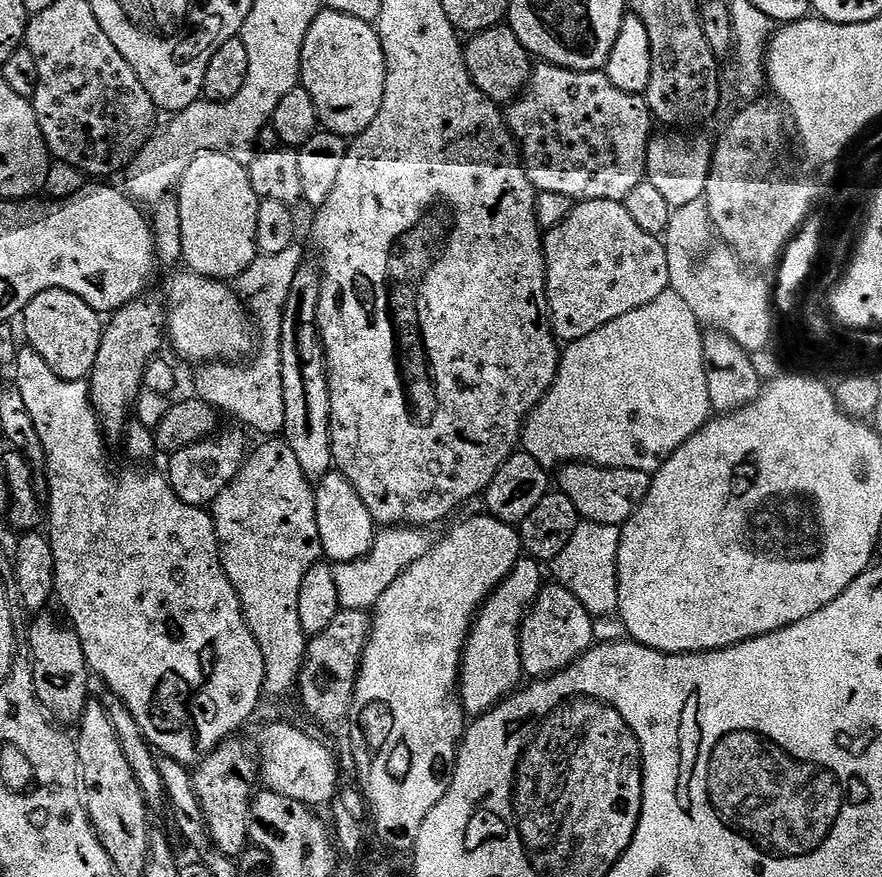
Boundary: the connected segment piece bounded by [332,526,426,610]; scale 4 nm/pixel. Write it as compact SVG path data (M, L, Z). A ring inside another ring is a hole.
M385 527L372 543L368 555L360 560L347 560L344 564L336 564L332 572L337 586L339 607L344 610L362 610L360 608L375 605L375 602L400 576L404 569L410 567L414 561L425 553L424 540L420 536L398 535L395 527Z

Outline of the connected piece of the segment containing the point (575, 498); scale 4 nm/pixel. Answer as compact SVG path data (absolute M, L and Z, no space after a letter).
M568 462L560 472L559 491L576 507L585 521L599 520L606 524L623 525L631 518L637 506L646 498L650 483L649 473L633 468L604 468L601 464Z

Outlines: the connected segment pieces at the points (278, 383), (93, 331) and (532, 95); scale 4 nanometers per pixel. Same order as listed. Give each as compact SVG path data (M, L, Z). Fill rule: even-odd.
M276 336L276 364L264 364L264 350L257 347L253 366L242 368L230 362L212 362L196 378L197 397L217 411L226 411L266 438L283 433L285 424L285 394L282 392L281 338Z
M57 288L46 290L27 304L23 320L27 347L38 350L46 366L50 366L58 378L87 381L91 377L105 325L101 313L95 312L81 296Z
M537 63L528 77L528 83L507 108L508 130L518 145L518 156L528 181L537 193L565 196L571 202L623 202L634 186L645 183L648 170L646 154L654 135L652 111L643 95L618 90L618 86L614 86L614 82L610 82L603 71L572 72L569 68L559 68L557 64Z

